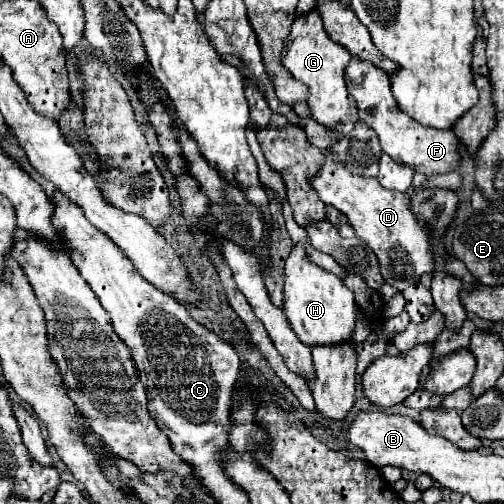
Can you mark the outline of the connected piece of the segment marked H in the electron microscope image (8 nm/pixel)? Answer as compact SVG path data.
M294 246L284 266L284 314L300 342L306 346L354 342L354 294L344 286L344 282L336 274L326 272L316 264L310 264L306 260L304 246Z

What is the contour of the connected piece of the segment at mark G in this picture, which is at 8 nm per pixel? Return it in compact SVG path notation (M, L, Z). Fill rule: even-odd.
M312 10L304 18L296 18L292 24L292 32L286 38L284 52L282 52L282 66L300 80L302 84L308 86L308 106L312 118L322 124L328 130L334 130L342 136L350 134L354 124L358 122L358 110L354 104L354 98L348 94L346 82L344 82L344 68L350 60L350 52L336 44L334 40L328 38L322 18L316 10Z

